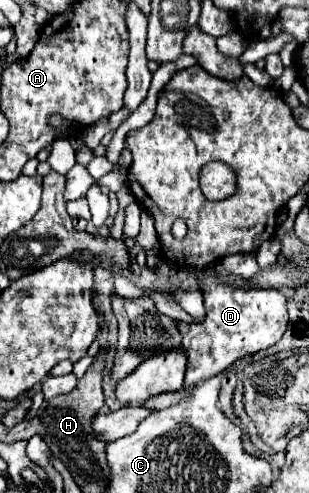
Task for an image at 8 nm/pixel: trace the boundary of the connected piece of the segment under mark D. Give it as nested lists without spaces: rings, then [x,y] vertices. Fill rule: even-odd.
[[[202,275],[200,283],[206,289],[204,323],[196,325],[196,323],[175,320],[178,331],[182,333],[182,347],[186,349],[186,355],[188,355],[188,369],[186,369],[186,379],[184,379],[186,385],[202,383],[222,373],[226,367],[234,365],[238,359],[272,347],[274,343],[282,339],[282,335],[286,333],[286,325],[288,325],[286,295],[282,291],[232,289],[212,279],[210,275]]]

